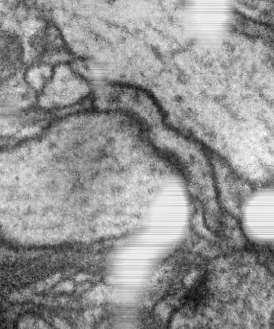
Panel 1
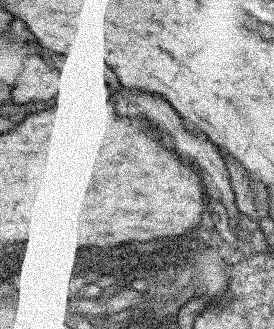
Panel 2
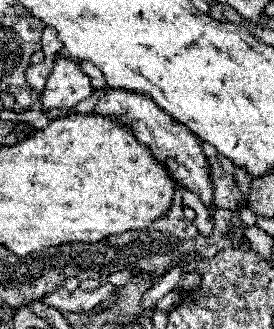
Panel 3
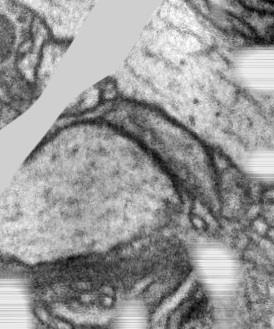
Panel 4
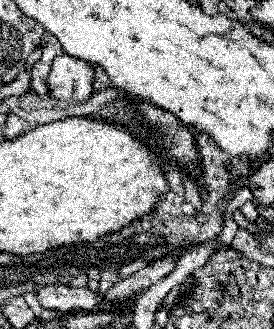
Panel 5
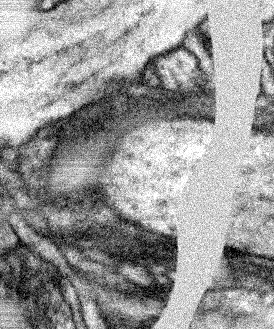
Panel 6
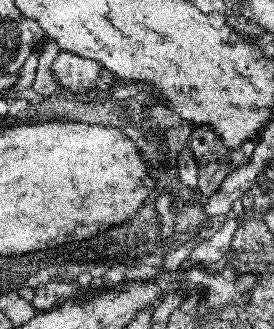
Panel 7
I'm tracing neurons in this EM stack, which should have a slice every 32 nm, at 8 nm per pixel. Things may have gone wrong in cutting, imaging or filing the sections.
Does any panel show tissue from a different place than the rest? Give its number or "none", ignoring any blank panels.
none

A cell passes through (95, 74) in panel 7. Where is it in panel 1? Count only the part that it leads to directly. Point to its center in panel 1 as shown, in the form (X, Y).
(66, 89)

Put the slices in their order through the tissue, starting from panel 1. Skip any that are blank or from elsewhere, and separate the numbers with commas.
1, 2, 3, 4, 5, 6, 7

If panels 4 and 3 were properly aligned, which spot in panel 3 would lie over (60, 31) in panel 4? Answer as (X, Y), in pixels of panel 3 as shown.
(76, 49)

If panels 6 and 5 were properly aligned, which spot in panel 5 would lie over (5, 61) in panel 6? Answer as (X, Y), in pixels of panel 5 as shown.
(245, 66)

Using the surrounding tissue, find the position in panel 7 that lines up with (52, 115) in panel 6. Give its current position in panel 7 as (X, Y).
(200, 119)

